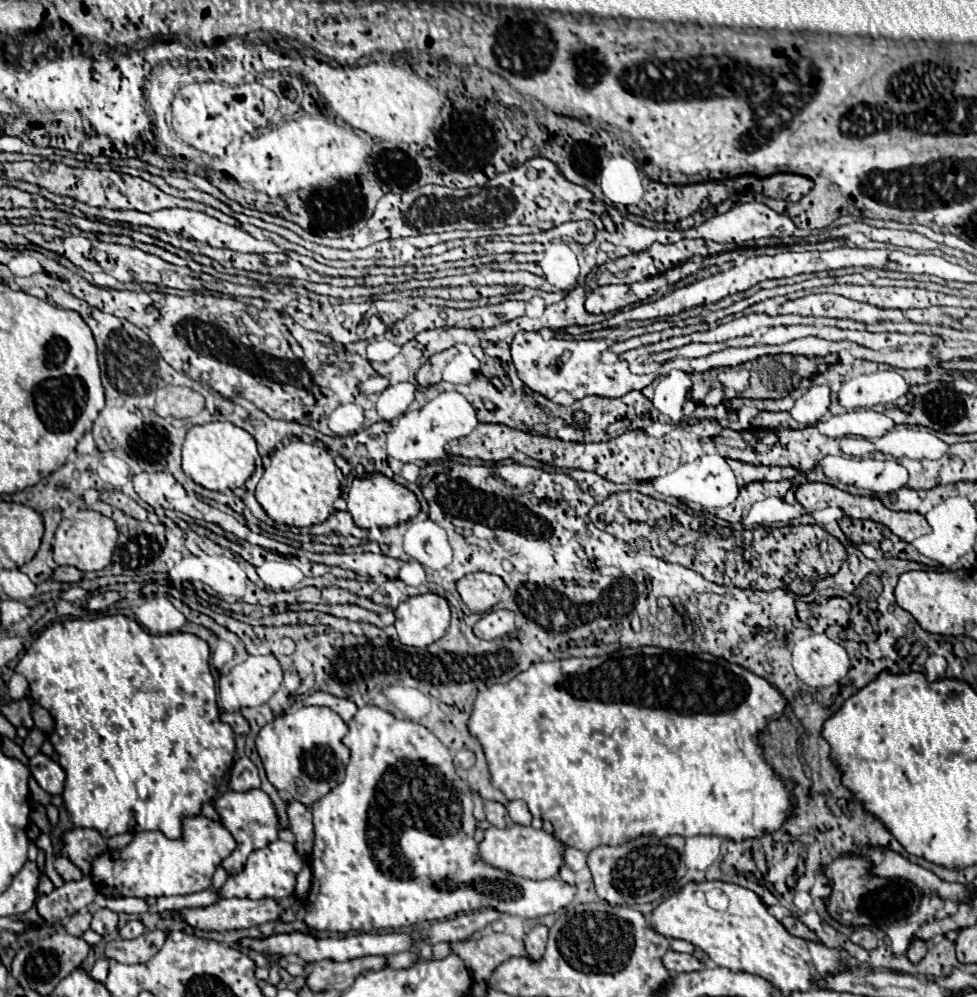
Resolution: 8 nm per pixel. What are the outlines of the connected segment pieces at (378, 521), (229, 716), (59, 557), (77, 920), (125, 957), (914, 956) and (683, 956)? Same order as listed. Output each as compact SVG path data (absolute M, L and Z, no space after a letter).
M370 473L366 477L356 477L350 491L348 491L348 511L354 519L354 523L362 529L370 527L394 527L410 521L412 517L418 515L420 503L418 497L404 485L392 481L390 477L382 473Z
M222 713L220 719L224 719L224 723L228 723L236 735L248 735L250 731L248 721L240 713Z
M86 509L78 513L78 519L60 523L60 529L54 541L54 561L58 565L78 567L80 571L100 571L106 565L110 565L116 541L118 541L116 523L98 511Z
M80 911L80 913L72 915L72 917L68 917L68 919L64 921L64 927L66 927L66 931L68 931L70 935L82 937L82 933L84 933L86 929L90 929L90 919L92 919L90 911Z
M150 931L148 945L146 945L144 935L138 939L132 939L132 941L116 939L106 945L106 957L116 959L120 963L146 963L148 959L152 959L160 951L164 941L166 941L164 931Z
M914 939L914 941L910 943L910 947L908 947L908 959L910 959L912 963L918 963L918 961L924 957L924 953L926 953L926 943L920 941L920 939Z
M672 949L666 951L662 963L664 963L664 967L666 967L670 973L700 971L700 969L704 969L704 963L698 961L694 955L690 955L690 953L676 953L676 951L672 951Z

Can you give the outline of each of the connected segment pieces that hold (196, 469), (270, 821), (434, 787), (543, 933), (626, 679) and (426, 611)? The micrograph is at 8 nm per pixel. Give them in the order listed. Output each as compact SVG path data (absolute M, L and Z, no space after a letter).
M212 421L206 425L196 425L186 433L182 447L182 469L198 485L210 491L224 491L242 487L244 481L256 469L256 441L244 429L228 421Z
M252 789L252 791L226 791L224 795L220 795L214 801L214 807L218 811L218 815L222 817L222 825L232 833L232 837L236 839L236 851L222 861L222 867L226 869L228 875L236 875L244 869L246 859L252 851L266 847L268 843L278 839L278 815L276 809L268 797L268 793L264 793L262 789Z
M366 705L366 707L358 709L358 713L348 721L348 729L350 731L344 737L344 745L352 751L352 757L346 767L346 777L324 799L320 799L312 805L316 839L314 839L314 851L310 857L312 887L304 901L304 909L306 909L304 921L308 927L320 929L320 931L332 931L332 933L348 933L348 931L368 933L368 931L384 931L384 929L402 929L402 927L410 927L410 925L416 925L422 921L434 921L434 919L440 921L440 919L446 919L460 911L468 913L468 911L476 911L476 909L484 909L484 907L496 907L500 913L520 915L522 919L536 919L536 917L542 917L548 913L556 913L558 909L572 903L572 899L576 895L576 887L564 883L562 879L532 881L532 879L508 875L506 871L496 871L496 867L484 867L484 863L476 863L476 859L472 859L472 855L476 855L476 841L474 841L476 819L472 815L472 793L470 793L468 785L458 777L458 773L452 765L450 751L438 741L438 737L434 733L430 733L426 727L422 727L418 723L412 723L410 719L396 719L392 713L388 713L380 707L374 707L374 705Z
M536 925L530 929L530 933L524 939L526 945L526 953L530 959L540 959L540 955L544 953L544 943L548 941L548 927L544 925Z
M638 647L638 649L620 649L614 651L610 655L602 655L602 657L568 657L568 659L558 659L558 661L550 661L550 663L534 663L530 669L518 673L516 677L512 677L508 683L502 685L492 685L486 691L480 691L474 699L472 705L472 715L468 719L468 733L482 745L484 755L486 755L486 763L488 763L488 771L490 771L490 781L496 789L500 789L506 799L522 799L528 805L528 811L532 813L532 817L540 817L542 821L550 821L554 827L554 833L558 837L558 841L562 841L564 845L570 845L574 849L580 849L584 853L592 851L592 847L598 845L622 845L626 841L632 841L636 837L642 835L654 835L654 837L666 837L666 835L682 835L682 837L692 837L692 835L718 835L730 841L744 841L744 839L756 839L760 835L772 833L776 829L780 829L780 823L784 823L784 819L788 819L788 811L792 811L792 799L788 799L788 787L784 787L784 783L780 783L780 779L776 779L776 775L772 775L770 765L762 759L760 755L760 747L756 745L756 731L764 729L766 723L770 719L776 719L776 715L780 715L780 711L784 709L784 699L780 699L780 691L776 691L766 679L760 679L758 675L752 675L750 671L742 669L740 665L728 663L726 659L714 657L710 653L680 653L680 651L664 651L660 647Z
M436 593L410 597L394 611L396 631L402 645L428 647L444 637L450 625L448 601Z

